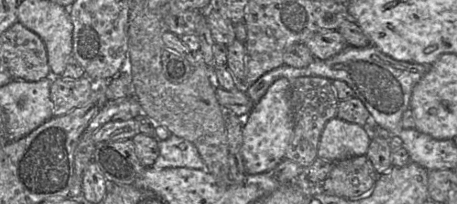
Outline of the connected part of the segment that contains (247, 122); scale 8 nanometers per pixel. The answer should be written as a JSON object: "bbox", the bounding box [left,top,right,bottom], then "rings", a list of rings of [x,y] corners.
{"bbox":[241,79,294,175],"rings":[[[277,79],[243,119],[241,155],[245,171],[249,175],[265,173],[275,169],[285,158],[292,140],[294,121],[290,105],[291,81]]]}

